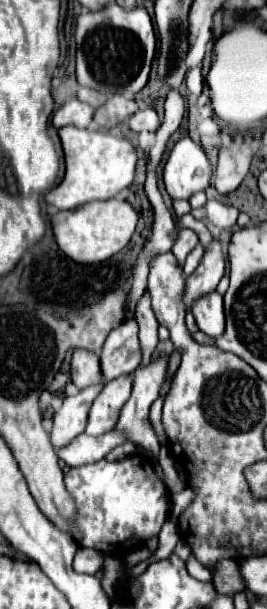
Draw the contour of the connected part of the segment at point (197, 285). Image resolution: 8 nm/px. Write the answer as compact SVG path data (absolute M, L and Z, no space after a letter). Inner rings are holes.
M215 239L209 249L205 249L203 263L195 269L193 275L185 279L185 291L183 291L183 303L185 307L193 307L197 299L203 295L209 295L217 289L221 277L225 275L225 261L219 241Z

